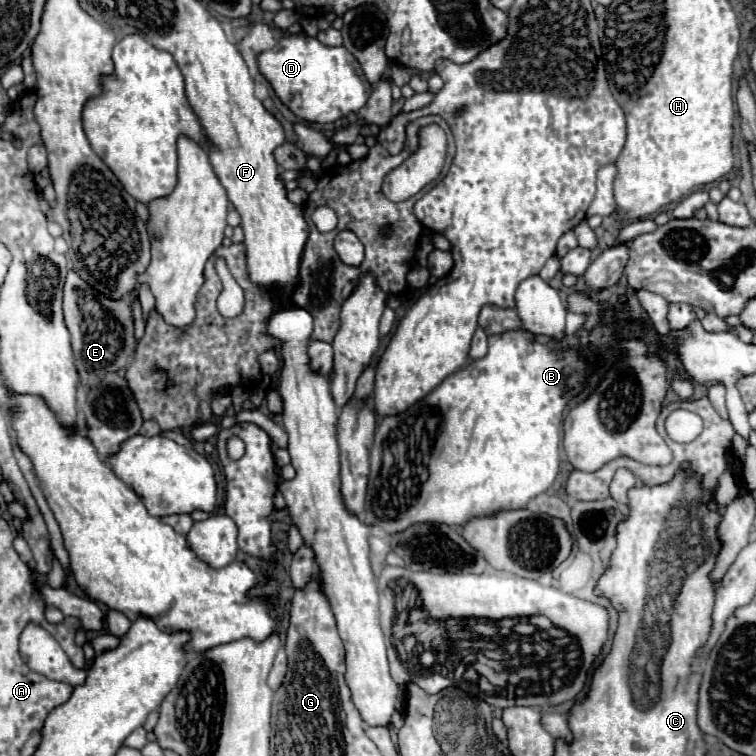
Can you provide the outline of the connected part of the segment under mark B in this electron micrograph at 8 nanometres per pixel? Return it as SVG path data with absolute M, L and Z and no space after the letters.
M511 330L511 332L489 336L489 352L483 358L479 358L479 360L471 362L471 366L465 366L465 368L453 372L451 376L447 376L431 394L427 394L421 402L413 404L407 412L383 418L383 422L377 426L375 440L371 446L371 474L369 474L367 502L365 502L365 512L363 512L363 522L367 526L379 526L387 534L397 534L399 530L407 530L407 526L423 524L423 522L443 522L447 526L463 528L471 518L491 516L491 514L497 514L499 510L525 508L529 500L533 500L535 496L549 490L549 486L555 482L555 476L559 472L559 426L561 426L561 418L563 418L563 408L567 406L567 402L573 396L577 396L581 392L583 378L595 366L589 366L577 354L577 350L549 352L547 346L531 342L531 336L533 334L527 330Z

